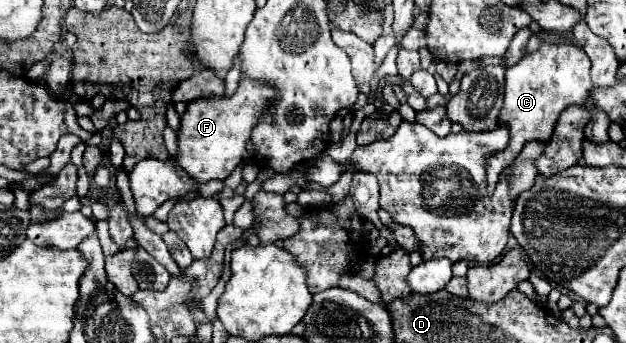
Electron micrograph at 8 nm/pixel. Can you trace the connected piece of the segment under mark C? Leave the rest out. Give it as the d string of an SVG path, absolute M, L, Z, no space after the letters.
M542 43L538 51L528 53L518 65L508 67L498 125L508 125L510 143L502 153L494 153L494 157L486 161L488 189L496 189L498 177L516 159L526 141L548 141L558 115L570 105L582 105L590 89L590 59L576 45Z

